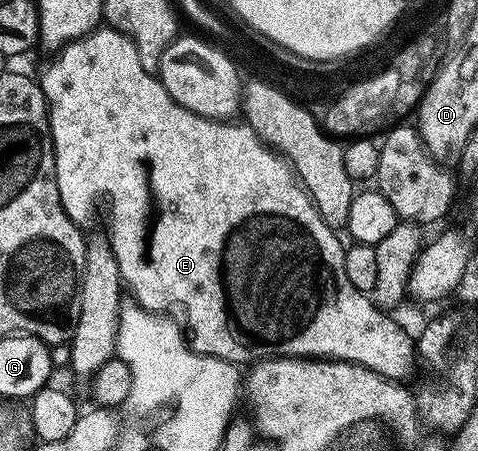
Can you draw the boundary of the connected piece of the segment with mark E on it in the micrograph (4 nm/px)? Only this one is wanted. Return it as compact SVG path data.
M109 25L99 26L97 31L91 35L85 35L82 39L77 39L71 43L67 43L65 47L57 52L56 57L46 68L43 69L42 75L37 76L38 83L42 86L42 92L46 98L46 111L50 114L50 136L54 142L54 164L56 165L56 189L60 189L60 201L64 205L64 213L68 213L68 217L79 225L86 225L86 222L94 215L94 210L97 209L98 203L106 203L106 234L112 253L115 254L116 264L119 266L119 277L124 284L125 290L131 291L133 302L137 303L145 311L153 311L155 313L174 313L170 311L179 311L182 314L181 322L184 324L185 334L188 336L190 347L198 355L205 355L212 359L223 359L235 365L253 365L259 359L339 359L345 363L358 363L361 367L367 367L368 370L374 371L378 375L384 376L386 379L395 381L406 381L406 378L414 371L414 363L416 364L416 343L396 320L393 319L393 314L387 313L385 310L375 306L373 298L369 294L364 293L363 288L348 279L345 273L345 250L344 244L338 240L339 232L335 228L330 227L322 220L320 213L314 208L314 203L310 200L310 196L306 193L306 188L298 182L293 171L290 170L290 164L282 158L279 152L271 149L264 142L258 132L253 131L245 122L242 121L223 121L220 119L209 119L203 115L192 113L188 109L184 109L184 105L180 105L176 101L172 101L172 97L168 93L168 89L164 89L161 79L157 74L151 73L144 69L144 65L140 61L140 53L136 49L136 45L128 36L122 35L115 31Z

